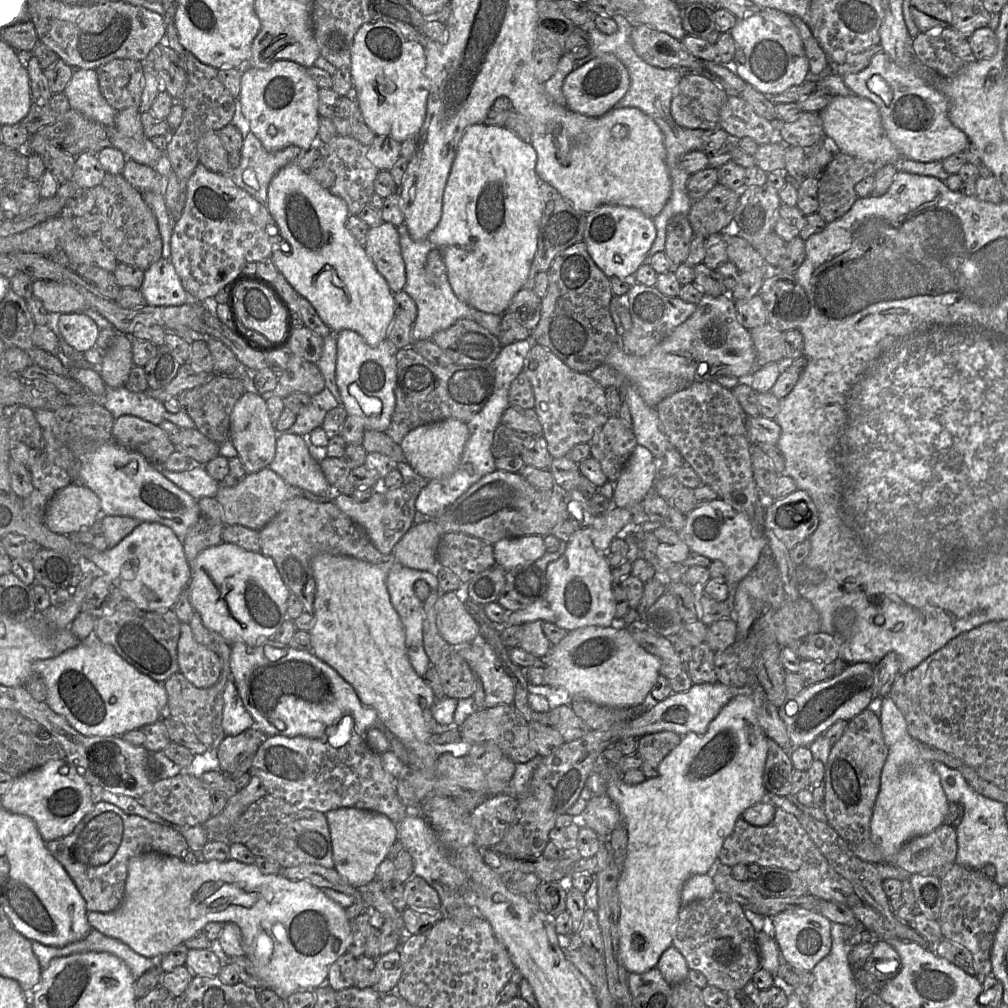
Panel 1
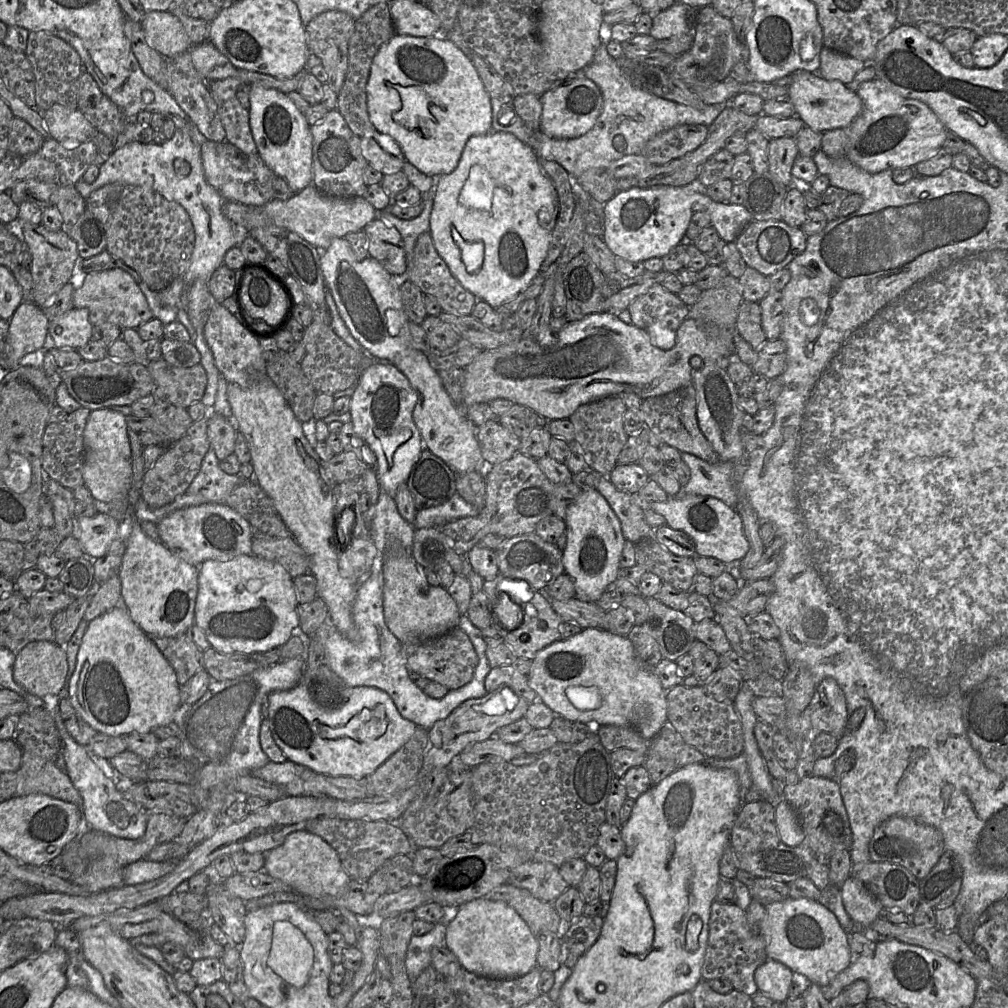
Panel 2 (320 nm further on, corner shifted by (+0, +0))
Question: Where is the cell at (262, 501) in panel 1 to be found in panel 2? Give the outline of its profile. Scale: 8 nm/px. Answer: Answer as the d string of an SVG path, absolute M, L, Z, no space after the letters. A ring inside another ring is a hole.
M213 413L208 420L208 440L219 461L234 452L236 432L235 422L219 414Z

